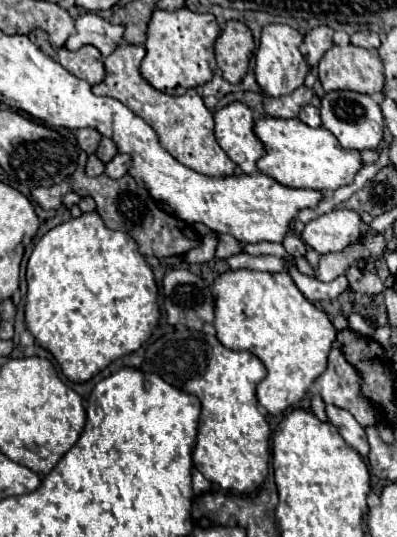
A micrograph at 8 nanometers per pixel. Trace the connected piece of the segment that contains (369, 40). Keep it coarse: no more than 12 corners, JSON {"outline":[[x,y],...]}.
{"outline":[[358,31],[350,37],[352,45],[378,49],[378,33]]}

